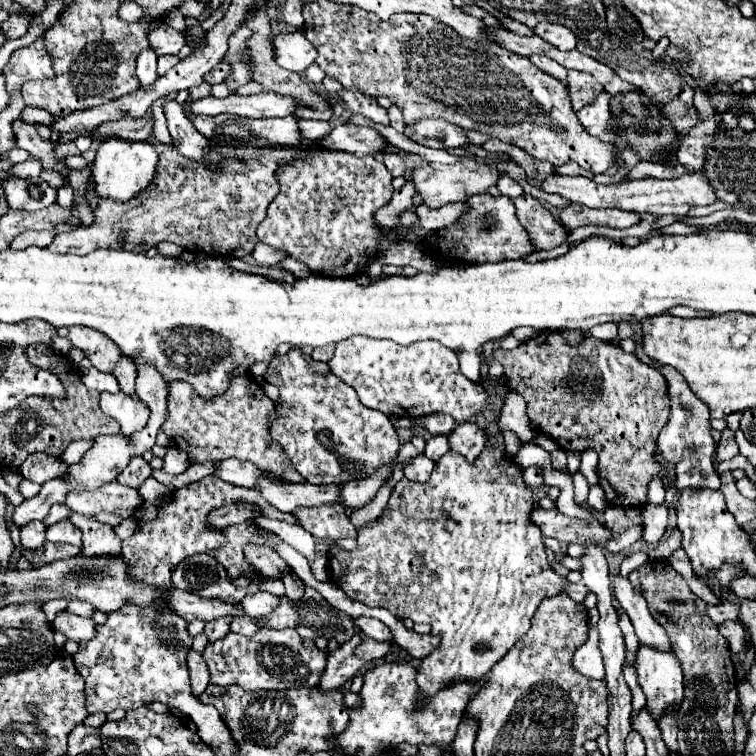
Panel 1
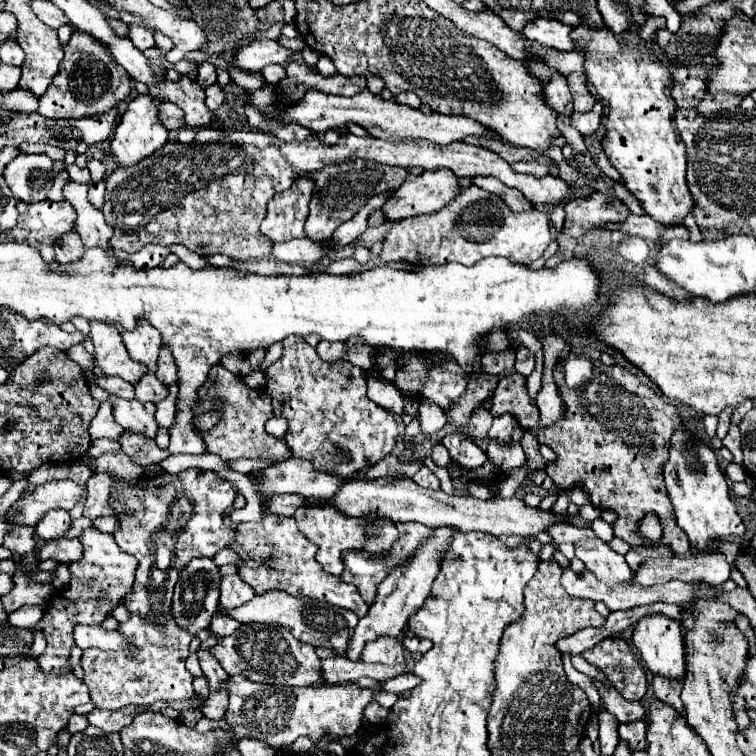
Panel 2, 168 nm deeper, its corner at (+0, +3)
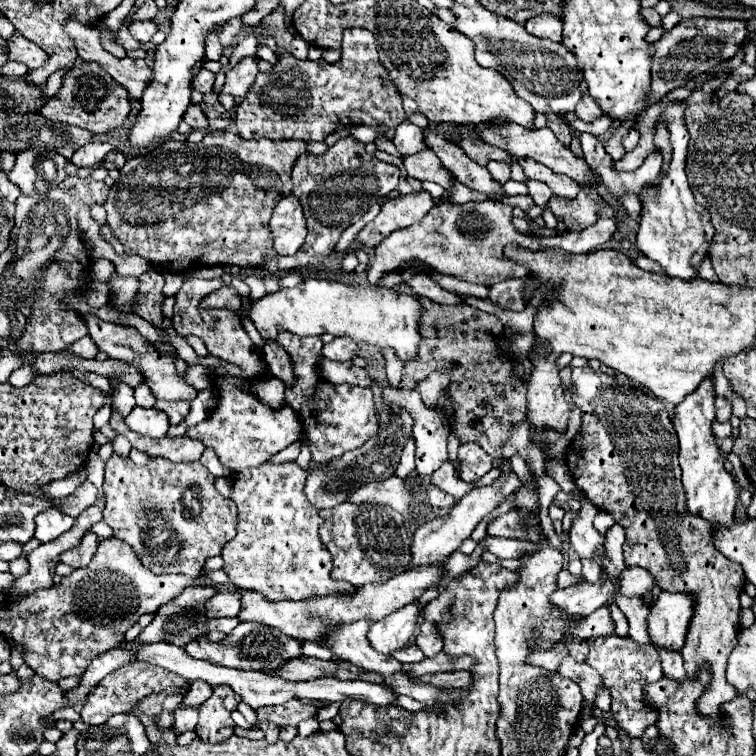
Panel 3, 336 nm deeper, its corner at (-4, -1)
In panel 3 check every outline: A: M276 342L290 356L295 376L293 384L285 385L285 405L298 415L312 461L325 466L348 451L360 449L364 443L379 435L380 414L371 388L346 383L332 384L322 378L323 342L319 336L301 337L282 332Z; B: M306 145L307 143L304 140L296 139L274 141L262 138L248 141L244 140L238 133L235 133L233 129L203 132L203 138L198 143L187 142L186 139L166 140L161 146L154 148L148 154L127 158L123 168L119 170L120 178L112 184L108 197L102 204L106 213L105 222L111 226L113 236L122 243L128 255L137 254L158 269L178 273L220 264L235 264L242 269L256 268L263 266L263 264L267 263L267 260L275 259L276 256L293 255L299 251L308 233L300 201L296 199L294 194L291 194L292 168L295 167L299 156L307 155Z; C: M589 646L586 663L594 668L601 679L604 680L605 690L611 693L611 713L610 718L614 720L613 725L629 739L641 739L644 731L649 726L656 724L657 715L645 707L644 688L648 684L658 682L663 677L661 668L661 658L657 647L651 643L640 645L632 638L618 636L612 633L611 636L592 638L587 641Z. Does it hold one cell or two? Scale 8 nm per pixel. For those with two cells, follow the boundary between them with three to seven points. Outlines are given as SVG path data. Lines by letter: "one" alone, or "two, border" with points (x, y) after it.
A: one
B: two, border (290, 194), (286, 195), (273, 208), (268, 220), (273, 249), (278, 255)
C: one

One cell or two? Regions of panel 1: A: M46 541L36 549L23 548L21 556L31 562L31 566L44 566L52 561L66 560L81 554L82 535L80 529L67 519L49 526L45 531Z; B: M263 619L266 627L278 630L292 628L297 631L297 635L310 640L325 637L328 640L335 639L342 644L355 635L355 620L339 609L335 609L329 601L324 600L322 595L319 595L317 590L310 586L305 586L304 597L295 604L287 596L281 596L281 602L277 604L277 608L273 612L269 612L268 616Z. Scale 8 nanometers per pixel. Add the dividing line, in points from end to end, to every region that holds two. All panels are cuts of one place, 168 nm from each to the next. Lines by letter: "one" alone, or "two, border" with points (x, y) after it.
A: two, border (46, 540), (65, 542), (80, 548)
B: one

